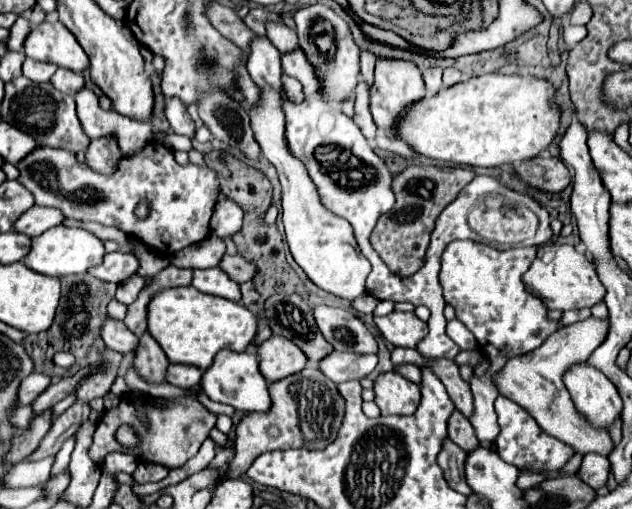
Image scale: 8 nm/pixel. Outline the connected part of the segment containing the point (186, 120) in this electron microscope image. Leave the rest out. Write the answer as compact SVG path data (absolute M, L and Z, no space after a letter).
M165 98L165 116L175 134L195 138L195 122L191 120L185 104L177 98Z

